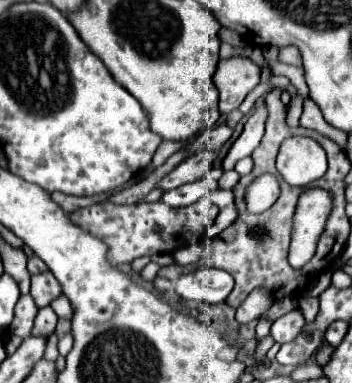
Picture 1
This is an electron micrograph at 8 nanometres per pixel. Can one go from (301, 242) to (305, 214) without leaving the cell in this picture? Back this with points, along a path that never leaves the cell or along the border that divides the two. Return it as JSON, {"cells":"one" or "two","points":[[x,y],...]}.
{"cells":"one","points":[[301,238]]}

